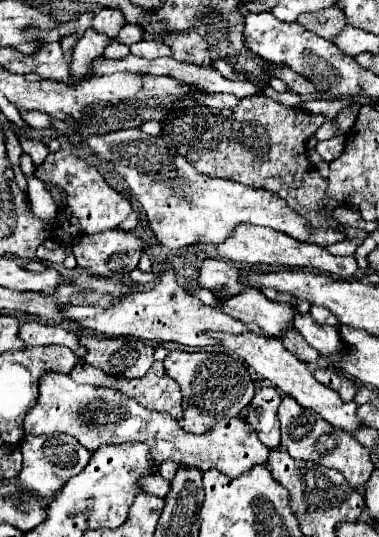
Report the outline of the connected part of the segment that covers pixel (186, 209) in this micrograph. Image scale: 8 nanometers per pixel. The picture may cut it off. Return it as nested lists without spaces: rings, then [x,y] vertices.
[[[119,129],[107,135],[91,135],[81,139],[83,145],[93,147],[97,155],[101,155],[117,169],[119,175],[127,179],[127,185],[147,213],[147,221],[157,241],[165,247],[179,249],[197,243],[217,245],[225,241],[233,227],[243,221],[253,225],[267,225],[291,235],[293,239],[317,245],[329,245],[345,239],[341,233],[331,229],[313,231],[307,227],[305,219],[301,219],[279,195],[271,191],[253,189],[231,179],[215,179],[197,173],[197,169],[185,157],[177,155],[163,137],[151,137],[139,129]]]

